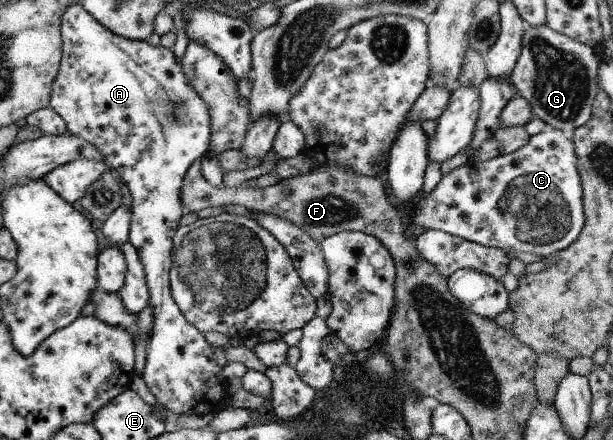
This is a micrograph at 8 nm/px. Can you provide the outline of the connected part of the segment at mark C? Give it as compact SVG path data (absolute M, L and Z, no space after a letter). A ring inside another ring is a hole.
M548 127L515 152L464 163L442 175L439 184L427 196L421 195L407 219L423 230L440 230L483 246L550 258L573 244L584 227L582 182L573 139L557 128Z

